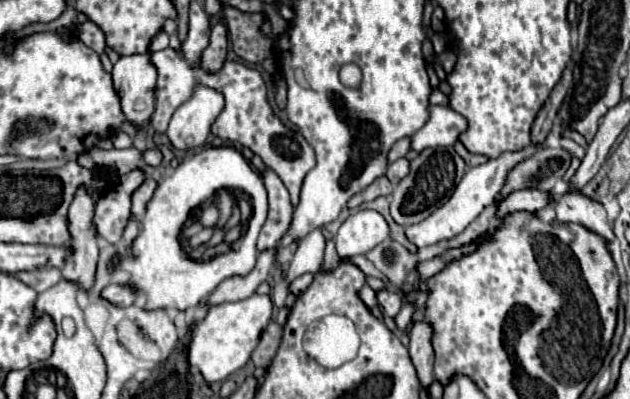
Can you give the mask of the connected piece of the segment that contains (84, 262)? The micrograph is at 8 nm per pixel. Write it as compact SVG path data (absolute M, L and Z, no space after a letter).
M84 185L78 187L74 201L68 209L68 233L70 233L70 257L66 257L62 275L78 283L82 289L90 289L94 283L94 271L98 261L98 233L94 227L94 209L98 197Z

